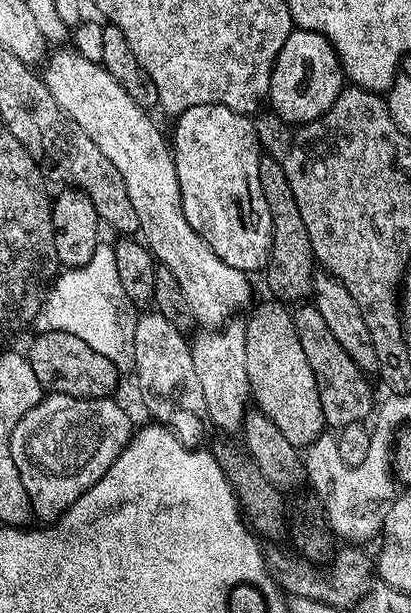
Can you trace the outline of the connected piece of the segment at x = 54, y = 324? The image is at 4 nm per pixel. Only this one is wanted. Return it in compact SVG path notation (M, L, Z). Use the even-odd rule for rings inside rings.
M106 241L99 242L96 253L92 253L92 261L83 267L71 267L63 270L55 278L44 304L44 319L47 319L49 330L72 333L72 337L80 337L84 345L96 349L103 357L108 357L112 365L116 365L119 373L126 373L134 366L134 321L135 305L124 293L124 285L120 285L120 273L113 246Z

